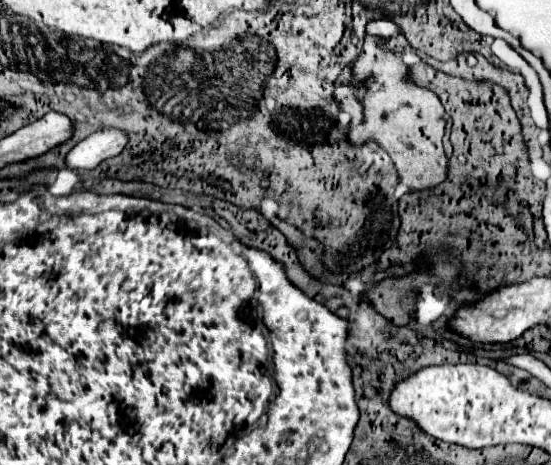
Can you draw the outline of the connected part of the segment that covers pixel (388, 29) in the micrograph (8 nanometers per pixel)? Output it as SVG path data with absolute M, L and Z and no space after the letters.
M373 20L365 26L365 30L367 30L367 34L377 34L383 38L391 38L391 36L399 34L399 26L393 24L391 20Z

